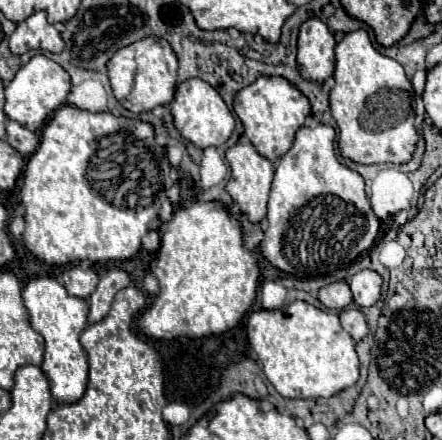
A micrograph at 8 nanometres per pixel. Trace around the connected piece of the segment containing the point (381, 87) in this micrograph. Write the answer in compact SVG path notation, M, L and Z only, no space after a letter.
M355 30L335 48L335 86L329 94L331 114L339 126L339 150L345 158L359 164L407 164L419 142L415 128L415 90L403 66L381 54L367 30Z

